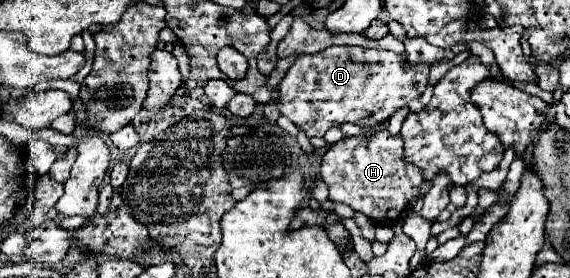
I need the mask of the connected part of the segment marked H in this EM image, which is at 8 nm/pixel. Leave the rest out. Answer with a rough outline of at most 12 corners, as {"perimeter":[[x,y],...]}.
{"perimeter":[[389,131],[347,137],[321,161],[331,201],[375,223],[419,197],[419,167]]}

